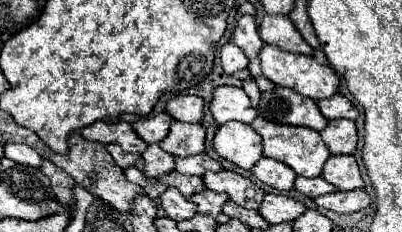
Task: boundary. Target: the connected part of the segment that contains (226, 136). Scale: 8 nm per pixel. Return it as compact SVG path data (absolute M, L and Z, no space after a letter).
M224 123L216 129L214 149L222 159L240 169L252 169L262 157L262 139L246 123Z

